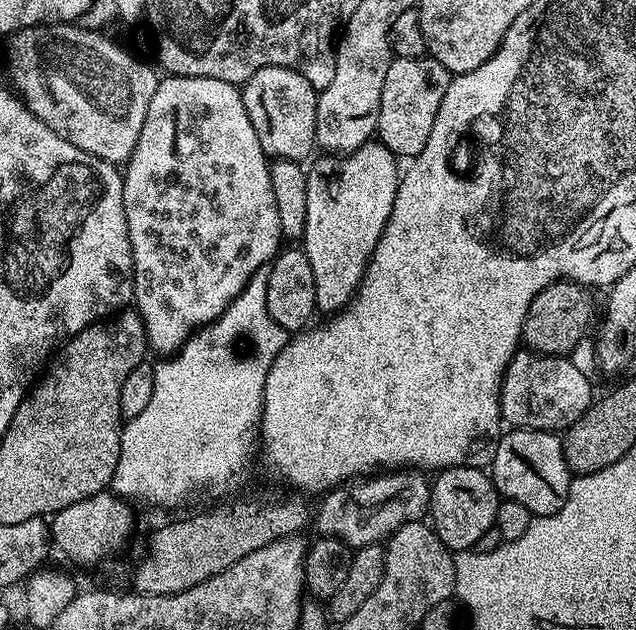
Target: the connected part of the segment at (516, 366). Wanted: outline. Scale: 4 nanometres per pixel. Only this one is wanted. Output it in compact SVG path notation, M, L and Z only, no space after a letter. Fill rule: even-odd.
M517 350L500 382L500 414L512 428L533 428L539 432L563 433L594 402L588 376L566 356L541 356L531 350Z

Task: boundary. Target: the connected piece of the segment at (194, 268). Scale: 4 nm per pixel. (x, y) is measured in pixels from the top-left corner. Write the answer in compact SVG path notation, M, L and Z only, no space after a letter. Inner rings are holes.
M165 75L157 83L154 98L150 100L150 110L146 112L146 122L142 122L142 134L138 134L138 146L134 146L134 154L123 169L124 185L122 186L122 202L126 210L126 226L130 234L130 246L134 258L134 297L135 311L140 313L149 349L154 353L171 354L179 350L197 328L222 315L226 306L234 302L234 298L244 289L249 278L265 267L281 251L282 237L278 226L278 206L274 206L274 190L270 186L270 160L264 155L258 142L258 134L254 134L254 126L250 126L250 114L246 114L244 97L241 89L230 82L222 82L218 78L202 78L201 76Z

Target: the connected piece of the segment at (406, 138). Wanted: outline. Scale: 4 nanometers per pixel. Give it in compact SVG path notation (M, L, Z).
M427 55L418 58L396 56L386 70L386 82L382 82L382 106L378 106L376 136L397 158L415 158L422 154L430 130L434 130L434 118L438 118L438 106L446 98L453 73L446 70L439 60Z

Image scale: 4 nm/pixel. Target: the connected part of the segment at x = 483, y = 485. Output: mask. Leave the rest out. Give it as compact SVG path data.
M460 464L456 468L437 471L435 476L430 484L431 527L436 529L436 536L453 553L467 552L486 530L494 526L495 514L498 513L502 497L492 483L491 475L479 468L467 468L466 465Z

